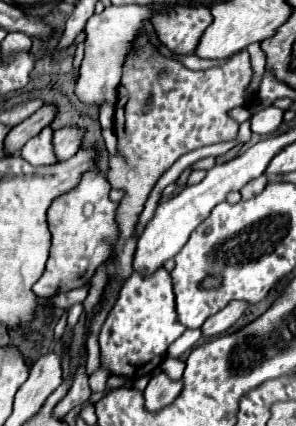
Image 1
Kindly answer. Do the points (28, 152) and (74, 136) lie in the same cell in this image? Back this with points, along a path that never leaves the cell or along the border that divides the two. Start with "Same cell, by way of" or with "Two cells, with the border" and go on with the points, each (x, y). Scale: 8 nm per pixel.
Two cells, with the border (53, 131), (53, 151), (54, 154), (57, 156), (57, 161)

